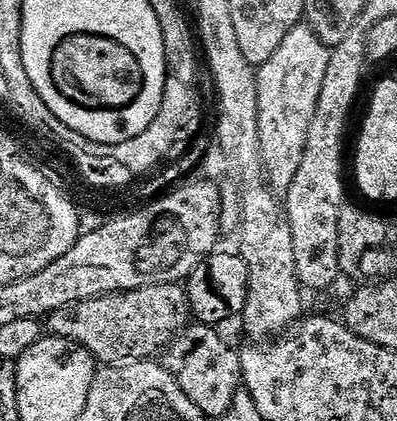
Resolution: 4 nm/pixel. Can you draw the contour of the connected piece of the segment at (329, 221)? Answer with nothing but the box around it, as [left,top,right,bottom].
[283,30,367,288]

